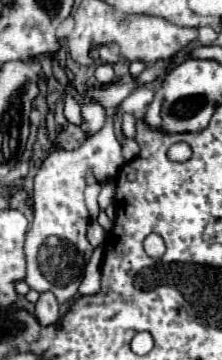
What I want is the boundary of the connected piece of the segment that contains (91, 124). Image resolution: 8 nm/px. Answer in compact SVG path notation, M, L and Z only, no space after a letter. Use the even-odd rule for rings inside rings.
M67 86L67 92L71 92L71 94L77 98L77 102L81 104L83 120L85 120L85 130L87 130L89 134L97 132L97 130L101 128L101 124L105 124L105 108L103 108L101 104L85 104L85 100L83 100L83 98L77 94L77 90L71 88L71 86Z

